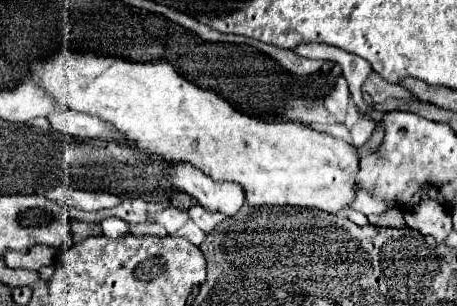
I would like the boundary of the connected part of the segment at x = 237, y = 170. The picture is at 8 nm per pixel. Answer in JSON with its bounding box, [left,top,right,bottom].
[33,51,359,213]

